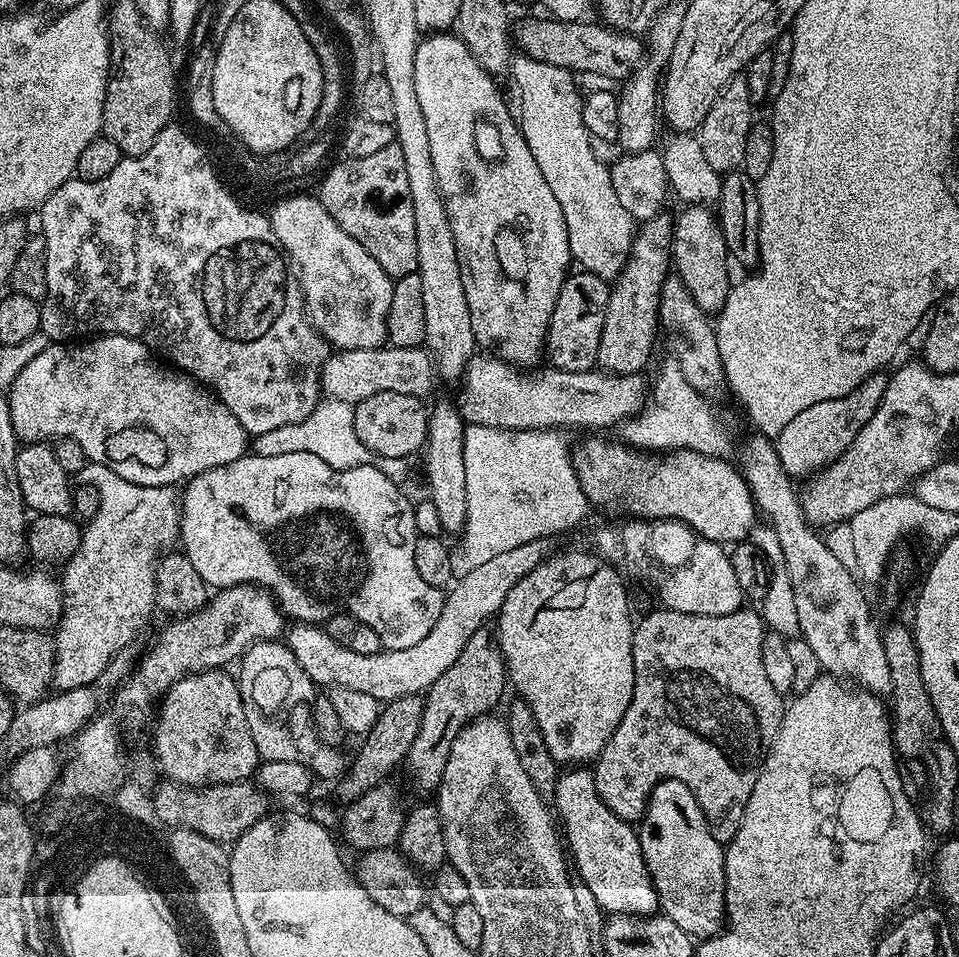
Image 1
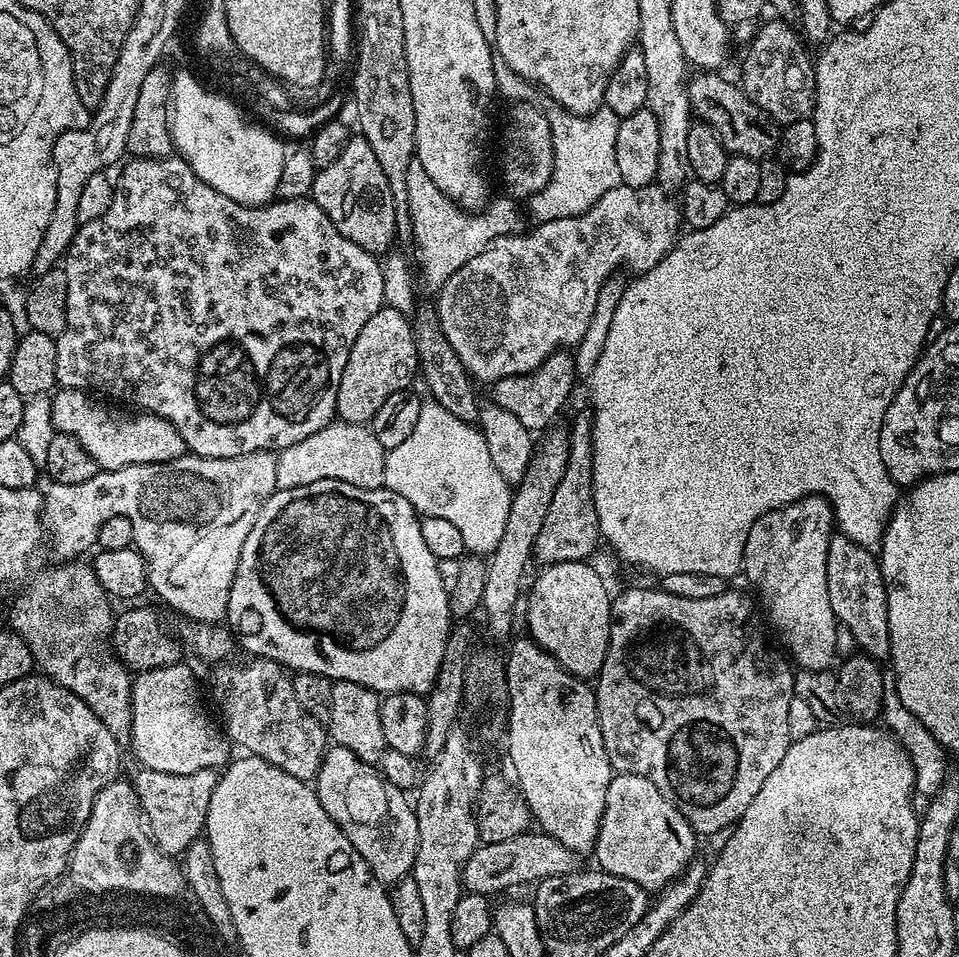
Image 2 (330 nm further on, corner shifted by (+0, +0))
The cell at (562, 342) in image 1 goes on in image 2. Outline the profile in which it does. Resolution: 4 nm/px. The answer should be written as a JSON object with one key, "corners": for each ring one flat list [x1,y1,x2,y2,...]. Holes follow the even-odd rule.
{"corners":[[558,350,543,361,535,369,522,376,506,377,497,382,493,399,506,410,510,410,533,434,540,434,553,423,552,420,564,408,572,387,576,384,578,373,573,353,568,350]]}

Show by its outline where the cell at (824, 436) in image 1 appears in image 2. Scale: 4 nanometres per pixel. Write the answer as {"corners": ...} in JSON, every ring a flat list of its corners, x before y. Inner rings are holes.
{"corners":[[805,496,794,503,787,504,782,508,775,508,773,511,768,511,762,514,762,518,758,518,750,526,750,534,746,538,746,546,744,547,744,566,742,569,743,575,748,575,750,583,756,587,756,592,760,595,760,600,764,603,764,608,768,611,768,620,776,627,776,632,780,635,782,643,788,647,787,655,791,657,797,665,805,672,827,672,833,667,832,659,836,656,836,628,838,632,838,621,834,610,830,606,830,594,826,586,826,558,830,550,830,542,834,535,834,519,835,516,832,512,831,501,822,496]]}

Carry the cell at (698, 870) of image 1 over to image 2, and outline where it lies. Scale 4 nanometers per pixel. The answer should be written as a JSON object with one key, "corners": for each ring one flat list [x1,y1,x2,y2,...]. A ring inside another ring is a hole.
{"corners":[[626,774,613,775,606,790,606,806,600,829,596,835,594,857,599,871,609,872,618,878,626,878,649,894,667,888,684,872,684,867,696,852,697,833,682,818,682,814,650,782,648,776]]}

